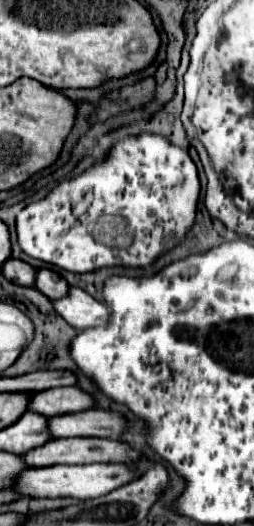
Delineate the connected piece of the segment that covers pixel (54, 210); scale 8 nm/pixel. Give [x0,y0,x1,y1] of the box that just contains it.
[17,133,201,273]

